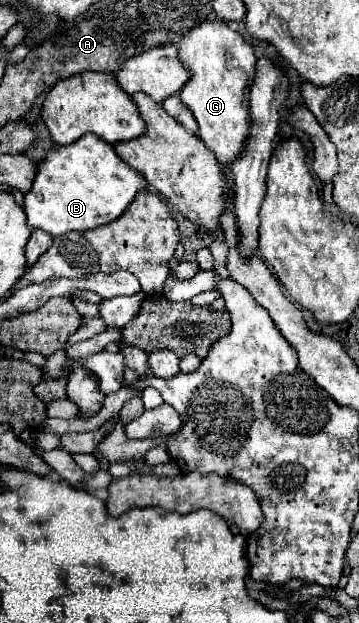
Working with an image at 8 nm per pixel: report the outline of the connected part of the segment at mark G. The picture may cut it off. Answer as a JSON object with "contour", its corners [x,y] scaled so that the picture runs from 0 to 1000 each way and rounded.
{"contour":[[[554,30],[499,66],[499,98],[526,114],[526,136],[499,149],[504,162],[554,197],[554,220],[604,249],[610,262],[638,265],[677,239],[694,204],[694,140],[710,120],[710,79],[627,34]]]}

